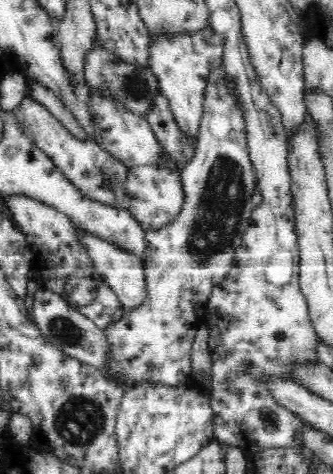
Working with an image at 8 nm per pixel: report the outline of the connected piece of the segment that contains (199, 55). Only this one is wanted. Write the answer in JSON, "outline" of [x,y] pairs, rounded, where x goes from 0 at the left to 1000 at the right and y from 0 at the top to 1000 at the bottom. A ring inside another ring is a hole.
{"outline":[[[634,57],[574,72],[532,72],[489,80],[447,76],[447,150],[471,165],[480,198],[502,207],[532,268],[550,287],[592,300],[610,245],[610,215],[619,200],[622,165],[640,148],[664,143],[673,131],[673,84],[634,68]]]}

